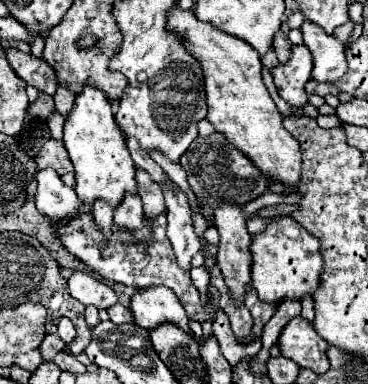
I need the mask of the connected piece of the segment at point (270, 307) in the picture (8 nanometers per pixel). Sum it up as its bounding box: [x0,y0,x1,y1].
[239,286,277,344]

